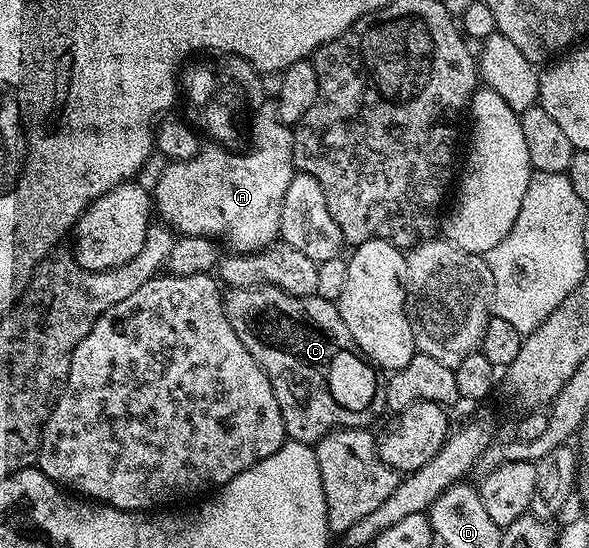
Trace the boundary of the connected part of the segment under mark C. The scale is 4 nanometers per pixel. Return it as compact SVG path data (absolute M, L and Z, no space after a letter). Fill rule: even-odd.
M252 287L228 290L223 308L227 310L227 320L229 325L233 325L233 333L241 337L241 345L253 353L269 377L269 385L273 385L273 397L277 397L288 440L314 445L330 431L341 427L367 427L379 414L384 414L386 386L379 385L376 391L371 388L372 364L351 342L349 329L345 329L345 321L341 321L339 308L332 300L322 299L316 294L297 297L276 287Z

